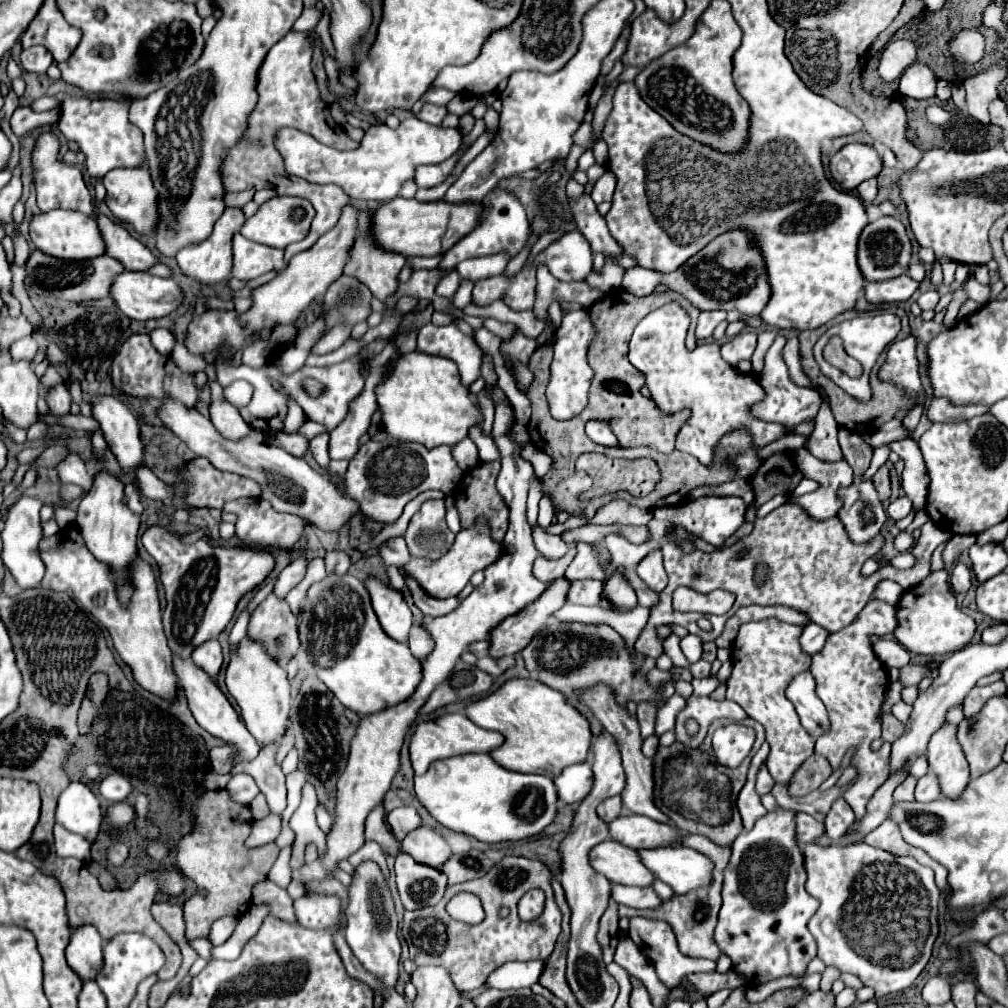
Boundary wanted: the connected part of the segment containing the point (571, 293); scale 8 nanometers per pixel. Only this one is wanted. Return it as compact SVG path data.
M545 266L537 268L537 300L535 300L535 314L545 320L547 308L551 302L569 302L569 304L581 304L585 308L593 306L603 294L589 288L585 282L561 282L555 276L549 274Z

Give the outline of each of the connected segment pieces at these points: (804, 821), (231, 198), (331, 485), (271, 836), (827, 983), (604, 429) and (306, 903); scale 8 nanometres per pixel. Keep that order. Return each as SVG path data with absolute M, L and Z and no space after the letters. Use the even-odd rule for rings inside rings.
M803 812L797 814L797 838L799 838L801 844L815 842L823 834L825 834L823 822L819 822L819 820L811 818L809 814L803 814Z
M244 190L242 192L234 193L228 192L225 194L225 205L227 207L243 207L245 204L253 200L253 190Z
M173 400L161 404L159 418L177 438L181 438L187 444L191 452L207 458L217 470L233 472L233 474L255 480L261 486L261 498L267 500L277 512L301 516L323 532L339 532L343 526L349 524L349 520L355 514L359 514L357 502L349 498L343 490L339 490L335 482L329 482L329 478L323 472L321 474L315 472L305 460L299 460L277 446L265 444L261 430L251 430L239 442L233 442L233 440L227 442L227 438L223 438L215 430L209 418L201 416L195 408L187 408ZM233 444L241 444L241 452L229 450L229 446Z
M269 814L267 818L263 820L255 820L251 824L251 834L245 842L245 846L265 846L265 844L271 844L275 842L275 838L279 836L279 830L281 830L281 818L275 816L275 814Z
M827 966L825 968L825 972L823 972L823 978L821 978L821 990L823 992L829 992L831 990L831 984L839 978L839 968L835 968L835 966Z
M589 420L585 424L585 434L595 442L595 444L603 444L603 446L617 446L617 438L611 432L609 424L603 420Z
M303 896L293 902L295 918L305 928L329 928L339 918L339 902L329 896Z

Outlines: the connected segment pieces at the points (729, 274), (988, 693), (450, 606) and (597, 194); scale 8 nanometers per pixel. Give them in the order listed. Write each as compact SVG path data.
M737 230L715 238L705 246L705 250L701 250L701 254L689 258L685 266L671 274L645 270L641 266L633 266L623 274L623 288L635 296L649 296L659 284L677 290L699 310L737 310L747 316L757 316L765 308L765 302L769 302L769 286L761 254L757 254L749 238L745 238L745 234L737 234Z
M1003 680L999 682L993 682L989 686L975 686L967 698L963 700L963 712L965 712L965 718L971 718L973 714L977 714L977 710L981 710L981 706L991 698L991 696L997 696L997 694L1005 694L1007 692L1007 686Z
M405 580L405 582L407 582L407 586L411 588L411 594L413 594L413 602L415 602L415 606L417 606L427 618L445 616L445 614L453 612L453 610L461 604L461 598L447 598L447 600L429 598L429 596L417 586L417 582L409 582L409 580Z
M603 174L603 176L597 180L595 188L593 188L593 202L595 202L595 204L611 202L613 190L615 190L615 178L613 178L613 174Z

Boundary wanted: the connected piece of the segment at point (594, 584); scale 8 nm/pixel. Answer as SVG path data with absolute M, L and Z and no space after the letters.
M577 580L571 582L567 592L567 602L571 604L585 604L585 606L597 606L601 600L603 584L597 580Z

